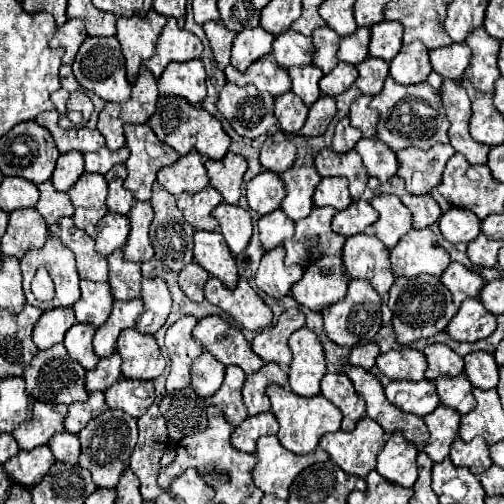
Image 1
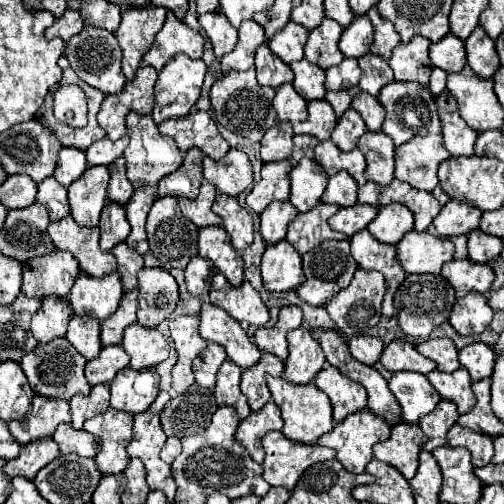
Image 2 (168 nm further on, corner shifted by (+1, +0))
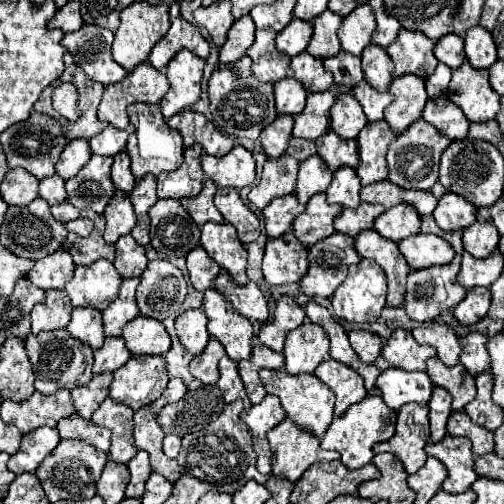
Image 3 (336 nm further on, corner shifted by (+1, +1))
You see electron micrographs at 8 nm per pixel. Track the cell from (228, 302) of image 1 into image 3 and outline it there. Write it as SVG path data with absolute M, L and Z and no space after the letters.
M221 269L221 273L213 281L213 287L225 297L225 301L231 303L231 307L239 315L247 317L249 321L265 323L269 319L267 301L255 283L247 283L243 287L235 285L235 281L231 281L231 275L225 269Z

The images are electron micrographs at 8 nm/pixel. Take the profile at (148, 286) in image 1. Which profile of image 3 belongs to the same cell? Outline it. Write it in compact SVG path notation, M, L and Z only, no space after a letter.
M149 261L137 287L137 305L143 317L163 321L175 315L185 301L187 283L183 273L169 261Z

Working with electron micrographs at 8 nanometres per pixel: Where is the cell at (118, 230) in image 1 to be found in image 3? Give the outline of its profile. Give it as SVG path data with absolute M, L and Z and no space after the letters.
M115 191L115 195L111 197L103 215L107 219L107 227L105 227L107 243L115 243L119 237L127 235L135 227L135 221L137 221L129 195L119 193L119 191Z

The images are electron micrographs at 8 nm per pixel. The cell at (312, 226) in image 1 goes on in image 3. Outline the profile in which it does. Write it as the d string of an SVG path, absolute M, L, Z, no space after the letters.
M325 193L313 195L305 211L293 221L293 235L305 247L315 245L319 239L325 239L333 233L333 219L341 213L341 209L341 205L329 205Z

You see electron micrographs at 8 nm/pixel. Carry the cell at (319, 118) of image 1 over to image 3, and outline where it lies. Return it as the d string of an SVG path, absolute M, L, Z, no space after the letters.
M329 91L309 93L305 109L293 117L295 119L293 135L311 141L325 135L329 131L329 109L333 107L333 103L335 97L331 97Z

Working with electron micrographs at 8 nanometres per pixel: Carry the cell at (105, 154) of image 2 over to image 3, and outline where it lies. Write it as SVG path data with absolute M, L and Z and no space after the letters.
M109 125L99 135L95 135L93 139L89 139L91 153L103 155L103 157L115 157L117 153L121 153L121 151L127 149L129 135L131 135L131 127L127 127L127 129L115 129L115 127Z

